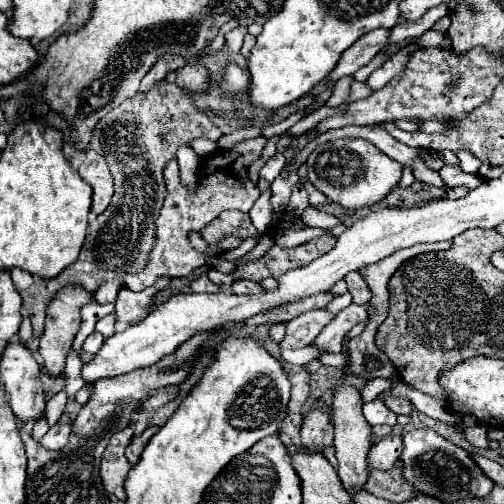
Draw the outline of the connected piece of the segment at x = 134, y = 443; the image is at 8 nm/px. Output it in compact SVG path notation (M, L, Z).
M151 426L151 428L147 428L143 434L139 434L139 436L135 436L135 438L131 440L131 444L129 444L127 450L125 450L125 456L127 456L127 460L129 460L131 464L137 464L137 462L139 462L143 448L147 446L149 438L151 438L157 430L159 430L157 426Z

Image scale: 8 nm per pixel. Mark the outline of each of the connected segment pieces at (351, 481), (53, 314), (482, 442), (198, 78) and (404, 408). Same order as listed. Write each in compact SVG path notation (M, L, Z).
M333 386L333 424L335 424L335 452L339 460L339 478L343 480L349 494L359 494L369 478L367 452L373 446L371 426L361 414L361 396L353 386Z
M63 286L63 290L59 290L55 294L55 298L49 302L47 306L47 316L45 316L45 332L41 336L41 346L39 346L39 354L43 356L43 364L47 368L47 372L51 372L53 376L61 374L63 364L65 364L65 356L71 350L71 342L79 330L81 324L81 308L85 304L89 304L93 300L93 294L89 290L85 290L83 286Z
M463 414L463 426L465 426L465 438L473 448L489 448L489 440L487 440L487 428L483 424L473 422L471 416Z
M187 64L183 68L179 68L175 78L175 84L189 90L189 92L203 92L207 88L207 70L203 66L197 64Z
M389 396L385 404L387 404L395 414L411 414L411 402L405 400L405 398L393 398L393 396Z

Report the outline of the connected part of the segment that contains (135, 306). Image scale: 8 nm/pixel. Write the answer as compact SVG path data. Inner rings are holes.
M161 276L153 286L149 286L143 292L133 292L129 288L121 288L117 302L115 302L115 332L123 332L125 328L139 324L145 320L145 316L151 312L153 306L153 296L167 288L171 280L167 276Z

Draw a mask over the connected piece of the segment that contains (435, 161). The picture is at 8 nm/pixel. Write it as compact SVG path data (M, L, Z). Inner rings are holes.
M419 148L419 153L430 169L439 171L444 166L444 162L440 159L436 152L424 148L421 150L421 148Z

